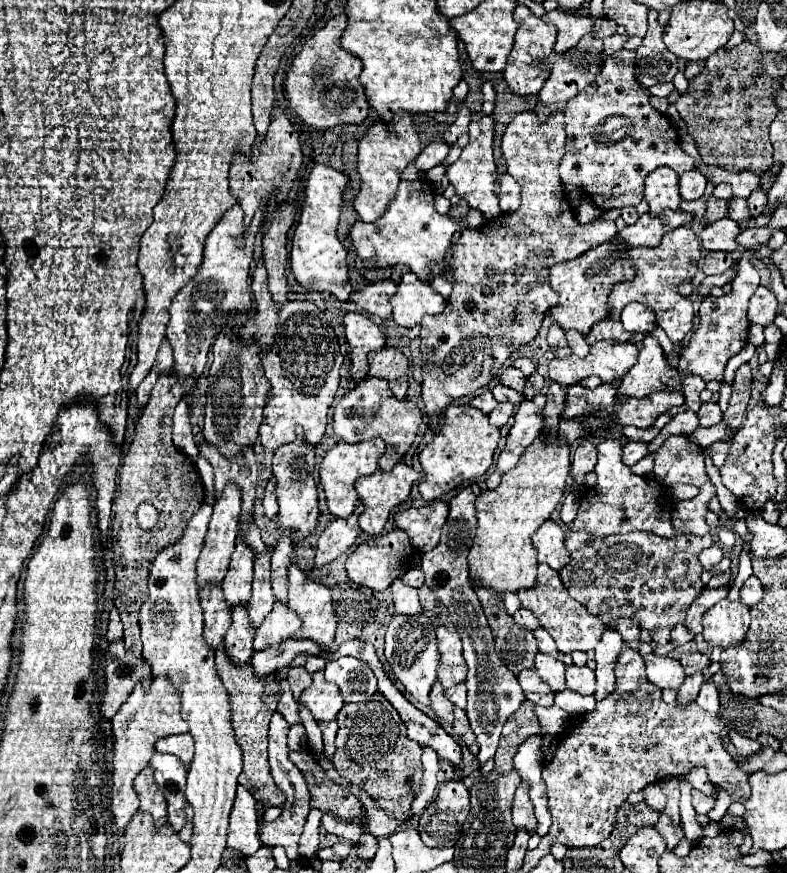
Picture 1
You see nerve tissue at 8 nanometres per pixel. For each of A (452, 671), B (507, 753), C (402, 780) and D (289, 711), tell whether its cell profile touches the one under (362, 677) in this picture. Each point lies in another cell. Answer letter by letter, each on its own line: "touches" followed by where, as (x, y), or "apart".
A: apart
B: apart
C: touches (360, 701)
D: apart

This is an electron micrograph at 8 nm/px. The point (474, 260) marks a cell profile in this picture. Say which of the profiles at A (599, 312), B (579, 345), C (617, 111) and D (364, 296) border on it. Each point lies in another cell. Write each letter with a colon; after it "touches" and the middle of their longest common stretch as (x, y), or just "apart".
A: touches (567, 260)
B: apart
C: touches (563, 154)
D: apart

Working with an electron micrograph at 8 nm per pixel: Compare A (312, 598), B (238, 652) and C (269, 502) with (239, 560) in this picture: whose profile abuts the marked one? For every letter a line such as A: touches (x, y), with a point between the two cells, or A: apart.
A: apart
B: touches (238, 604)
C: apart

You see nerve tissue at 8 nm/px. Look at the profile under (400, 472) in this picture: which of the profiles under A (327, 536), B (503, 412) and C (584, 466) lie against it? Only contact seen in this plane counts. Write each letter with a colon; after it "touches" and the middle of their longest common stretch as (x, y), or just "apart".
A: touches (360, 515)
B: apart
C: apart

